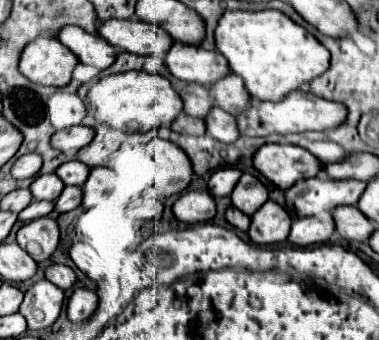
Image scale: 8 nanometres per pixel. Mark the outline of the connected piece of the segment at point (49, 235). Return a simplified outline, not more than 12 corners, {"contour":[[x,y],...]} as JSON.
{"contour":[[40,217],[18,229],[16,241],[36,263],[60,241],[58,223]]}

